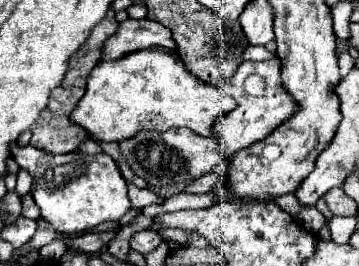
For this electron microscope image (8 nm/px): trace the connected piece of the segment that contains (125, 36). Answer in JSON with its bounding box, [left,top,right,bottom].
[102,18,176,60]

